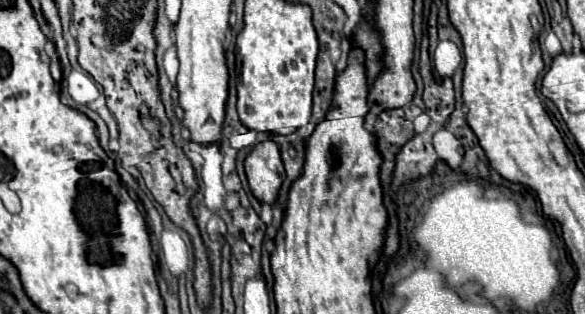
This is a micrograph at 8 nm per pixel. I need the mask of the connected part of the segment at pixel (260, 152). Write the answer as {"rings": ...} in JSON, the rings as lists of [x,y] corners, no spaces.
{"rings":[[[273,141],[257,145],[245,159],[245,173],[255,199],[273,205],[277,201],[277,193],[285,175],[279,147]]]}

